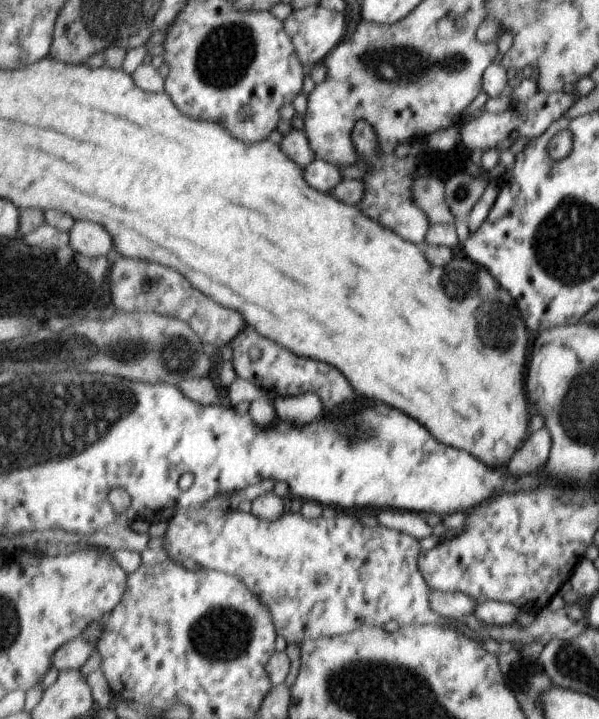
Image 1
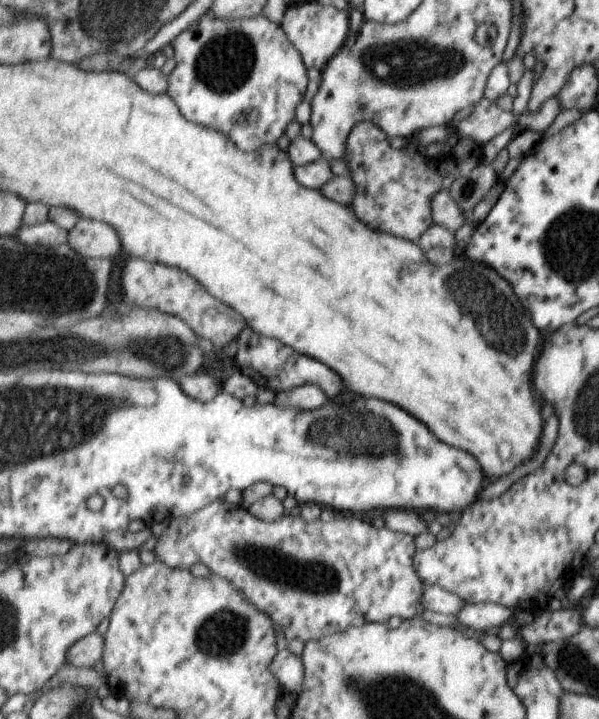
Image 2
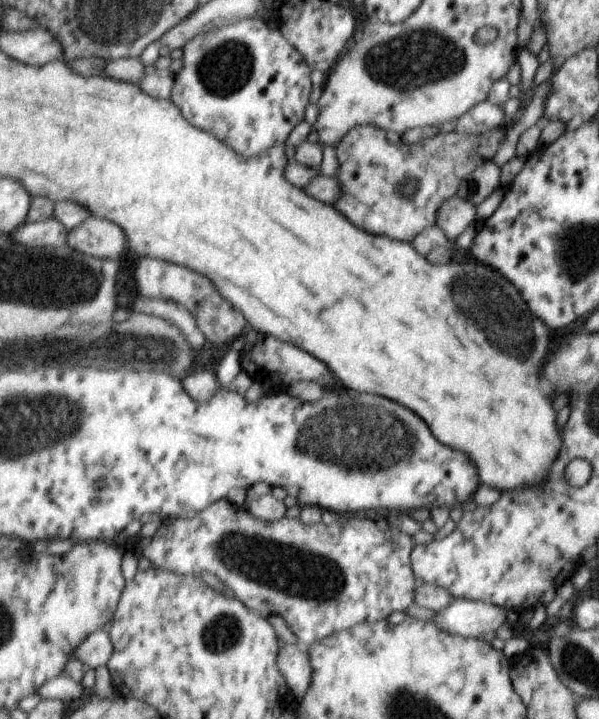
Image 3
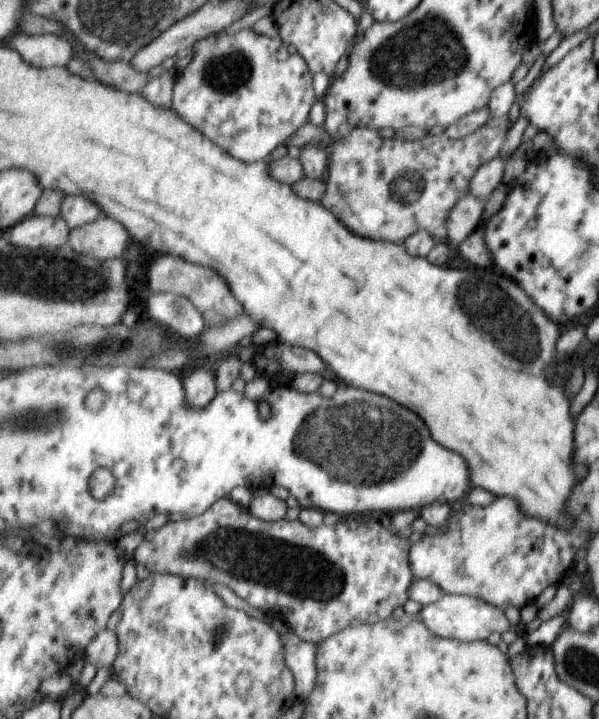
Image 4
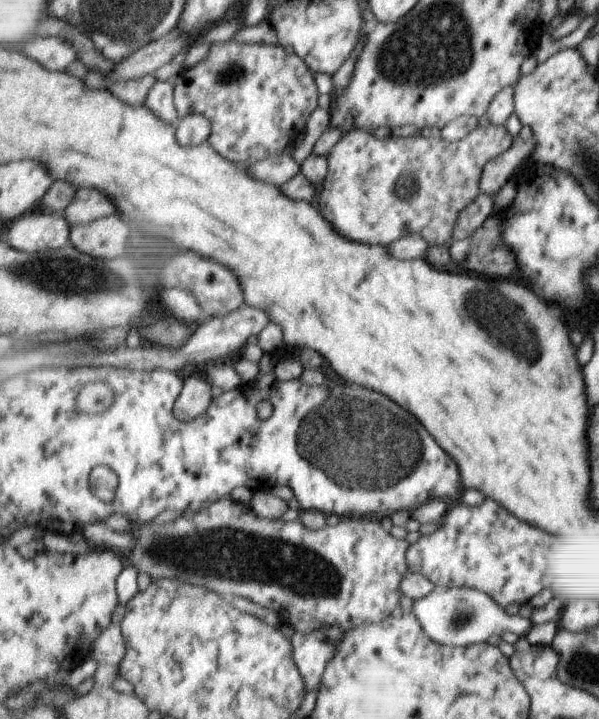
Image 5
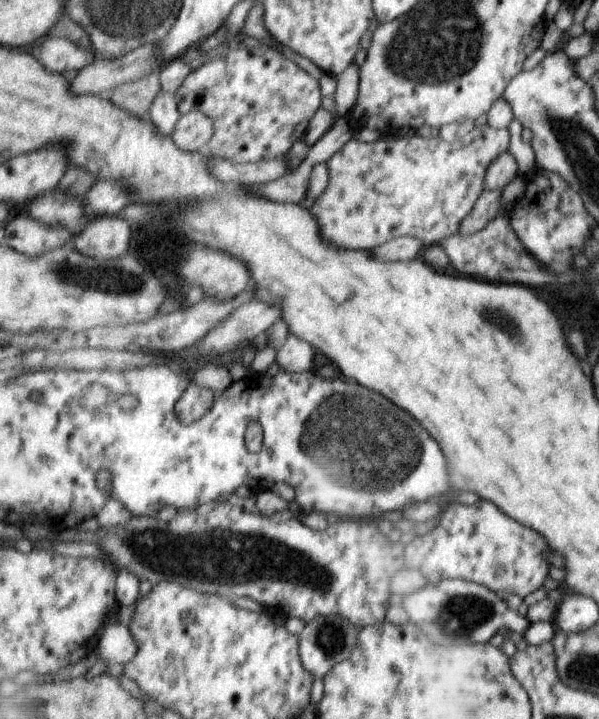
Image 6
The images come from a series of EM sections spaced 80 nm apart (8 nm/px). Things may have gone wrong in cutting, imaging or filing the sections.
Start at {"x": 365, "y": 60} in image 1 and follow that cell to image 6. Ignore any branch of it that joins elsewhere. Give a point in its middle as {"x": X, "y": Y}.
{"x": 452, "y": 59}

